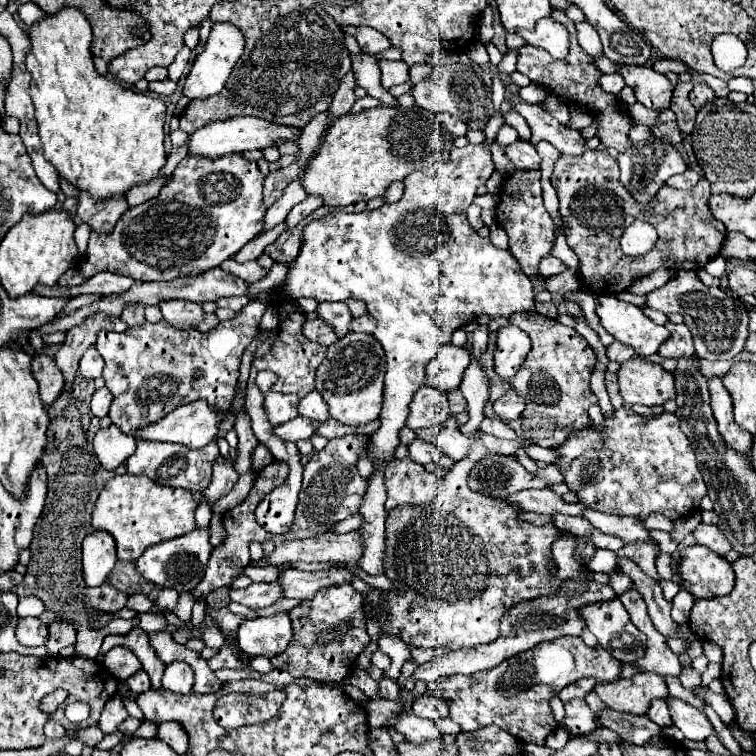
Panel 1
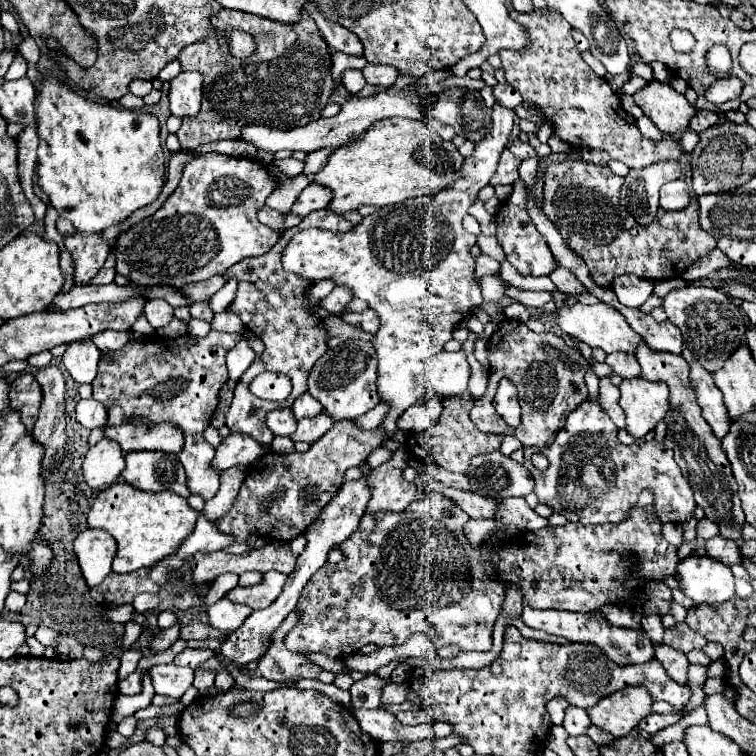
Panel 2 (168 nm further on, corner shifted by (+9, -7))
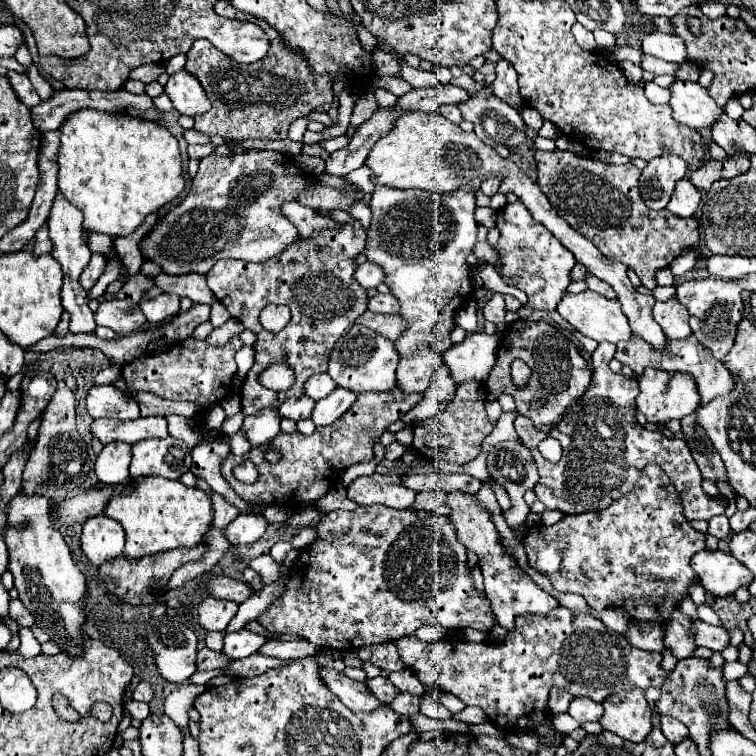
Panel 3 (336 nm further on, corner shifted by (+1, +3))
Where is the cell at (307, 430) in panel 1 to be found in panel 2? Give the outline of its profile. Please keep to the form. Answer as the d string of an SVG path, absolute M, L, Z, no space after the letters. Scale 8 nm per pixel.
M326 411L308 417L308 419L300 419L298 421L298 429L292 435L292 441L306 441L306 443L314 443L318 441L330 427L334 425L334 419L330 415L326 415Z

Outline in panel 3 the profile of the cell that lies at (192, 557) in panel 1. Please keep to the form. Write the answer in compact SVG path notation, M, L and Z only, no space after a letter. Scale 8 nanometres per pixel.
M242 513L232 523L226 525L224 535L228 537L228 541L234 547L244 547L244 545L252 545L256 539L260 539L264 535L266 527L268 527L268 523L262 515Z

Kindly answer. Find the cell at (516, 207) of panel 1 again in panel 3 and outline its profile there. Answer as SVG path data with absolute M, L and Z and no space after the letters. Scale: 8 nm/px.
M522 201L508 203L496 215L496 227L500 229L500 239L496 251L500 253L502 273L510 279L512 285L522 289L528 295L528 303L518 309L518 317L528 319L532 311L556 311L560 297L564 297L570 283L570 271L576 265L572 253L540 223L532 219Z

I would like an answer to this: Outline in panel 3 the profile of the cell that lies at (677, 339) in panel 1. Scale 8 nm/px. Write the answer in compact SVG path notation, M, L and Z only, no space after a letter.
M676 297L668 299L666 303L656 301L652 315L668 339L684 339L684 337L692 335L690 325L688 325L690 315L688 315L686 307Z

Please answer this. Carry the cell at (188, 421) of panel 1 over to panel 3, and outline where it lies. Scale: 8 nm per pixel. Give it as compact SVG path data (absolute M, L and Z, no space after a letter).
M140 417L134 421L112 421L112 419L96 419L92 423L90 433L102 441L102 445L110 441L124 441L124 443L138 443L148 437L166 439L168 429L164 417Z

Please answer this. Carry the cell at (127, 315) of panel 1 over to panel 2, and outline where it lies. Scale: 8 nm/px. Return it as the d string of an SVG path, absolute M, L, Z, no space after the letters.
M104 331L100 335L94 335L92 341L100 351L118 351L122 345L128 343L128 333L124 331Z

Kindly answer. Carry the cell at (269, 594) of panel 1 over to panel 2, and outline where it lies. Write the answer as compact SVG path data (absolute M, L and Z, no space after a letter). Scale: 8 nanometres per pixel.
M222 597L220 601L216 601L214 605L210 605L206 609L208 625L218 631L224 631L224 633L232 633L234 629L238 629L250 613L252 613L250 607L230 603L228 597Z

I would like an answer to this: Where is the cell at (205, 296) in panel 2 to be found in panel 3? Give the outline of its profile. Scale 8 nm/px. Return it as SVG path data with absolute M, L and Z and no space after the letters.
M160 273L154 277L154 285L160 287L164 293L176 293L178 297L188 297L194 303L208 303L216 301L216 295L206 285L206 275L188 273L188 275L166 275Z

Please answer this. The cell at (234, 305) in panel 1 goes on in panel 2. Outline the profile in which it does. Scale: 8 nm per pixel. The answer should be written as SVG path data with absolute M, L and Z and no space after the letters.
M196 303L196 305L190 305L190 315L194 319L204 319L204 321L212 321L214 313L212 309L208 307L208 303Z

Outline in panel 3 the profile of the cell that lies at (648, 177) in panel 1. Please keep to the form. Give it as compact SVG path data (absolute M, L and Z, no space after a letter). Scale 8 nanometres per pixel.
M660 155L652 159L640 175L640 197L648 209L664 209L670 201L674 185L688 171L688 165L682 157Z

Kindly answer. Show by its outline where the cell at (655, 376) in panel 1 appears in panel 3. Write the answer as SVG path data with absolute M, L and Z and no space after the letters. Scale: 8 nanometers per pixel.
M648 367L638 377L638 385L640 385L640 393L636 397L636 407L640 413L646 415L648 423L664 423L670 419L680 419L684 415L690 415L700 405L696 383L686 373L668 373L668 371Z

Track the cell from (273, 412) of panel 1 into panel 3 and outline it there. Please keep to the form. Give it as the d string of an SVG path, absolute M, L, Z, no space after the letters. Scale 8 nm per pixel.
M304 395L304 397L292 397L292 399L284 401L284 403L278 407L278 413L280 413L280 417L284 417L284 419L300 421L300 419L308 419L308 417L310 417L312 407L314 407L314 401L312 401L308 395Z

